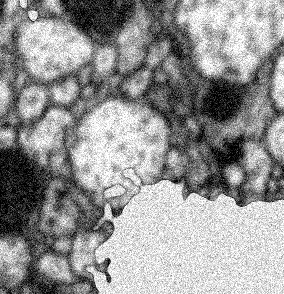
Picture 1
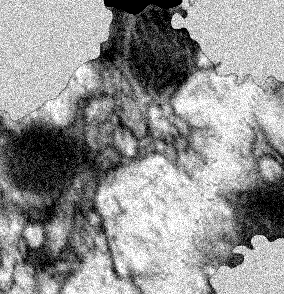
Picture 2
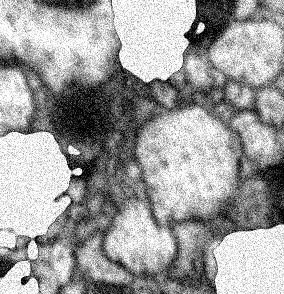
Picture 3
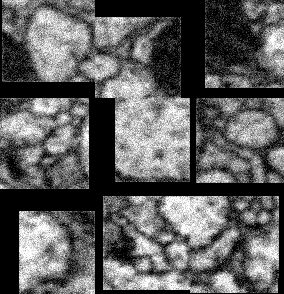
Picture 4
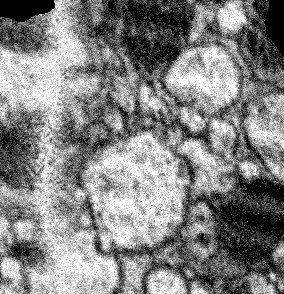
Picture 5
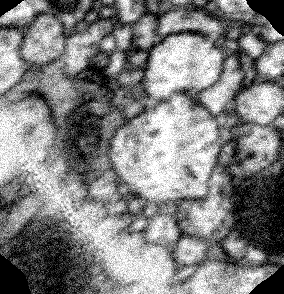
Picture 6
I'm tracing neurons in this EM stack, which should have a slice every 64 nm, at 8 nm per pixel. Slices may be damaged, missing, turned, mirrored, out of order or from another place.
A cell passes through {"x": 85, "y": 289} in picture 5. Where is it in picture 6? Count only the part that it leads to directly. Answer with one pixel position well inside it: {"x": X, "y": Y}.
{"x": 185, "y": 61}

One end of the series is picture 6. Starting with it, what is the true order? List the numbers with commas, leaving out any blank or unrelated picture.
6, 4, 1, 3, 2, 5

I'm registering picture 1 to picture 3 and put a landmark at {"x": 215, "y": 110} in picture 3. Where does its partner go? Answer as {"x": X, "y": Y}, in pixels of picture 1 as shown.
{"x": 88, "y": 104}

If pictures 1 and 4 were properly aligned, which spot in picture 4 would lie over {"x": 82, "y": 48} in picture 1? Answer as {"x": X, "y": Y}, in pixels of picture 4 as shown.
{"x": 49, "y": 70}

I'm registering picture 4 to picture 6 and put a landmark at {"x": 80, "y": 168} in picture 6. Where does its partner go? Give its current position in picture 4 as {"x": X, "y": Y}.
{"x": 47, "y": 170}

